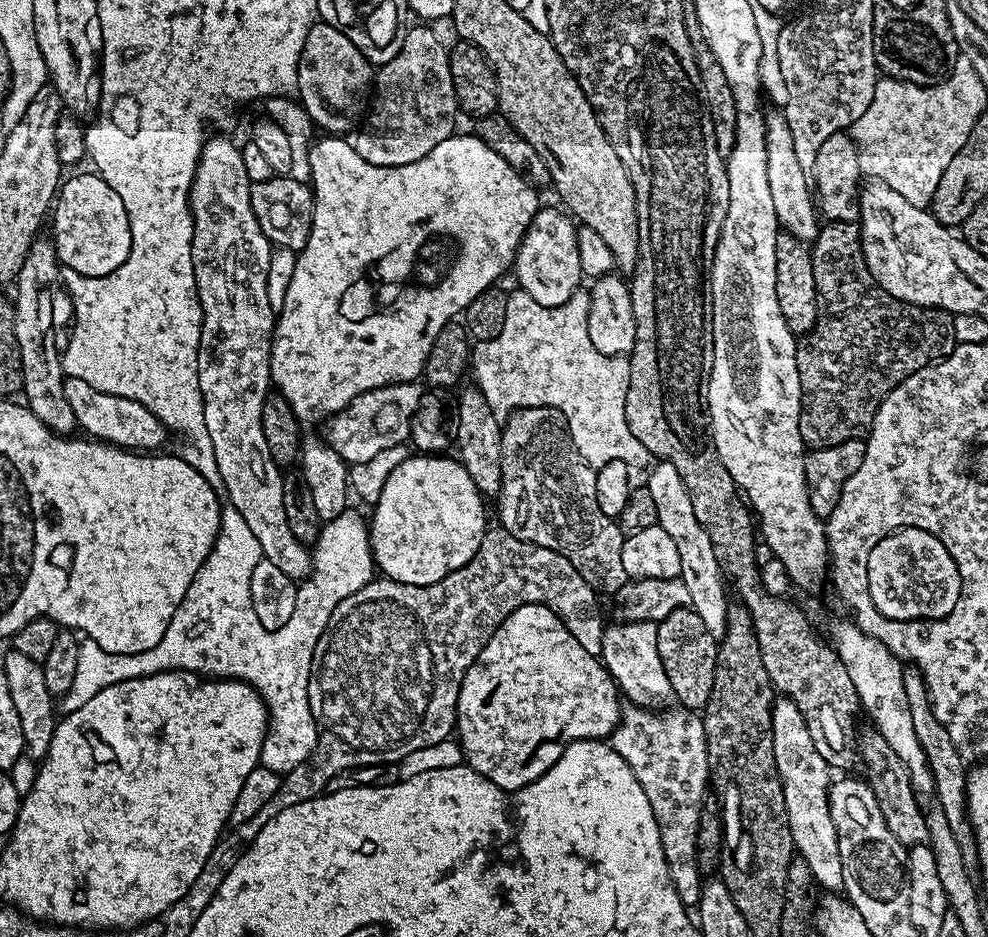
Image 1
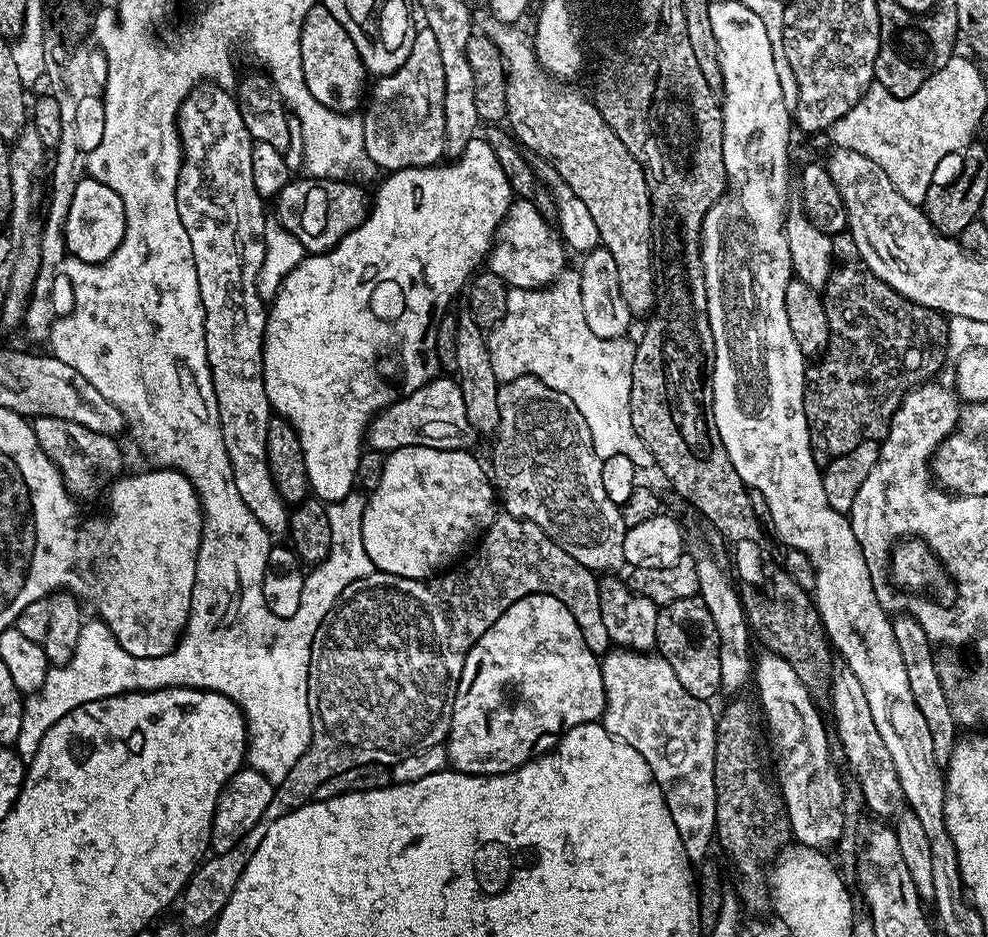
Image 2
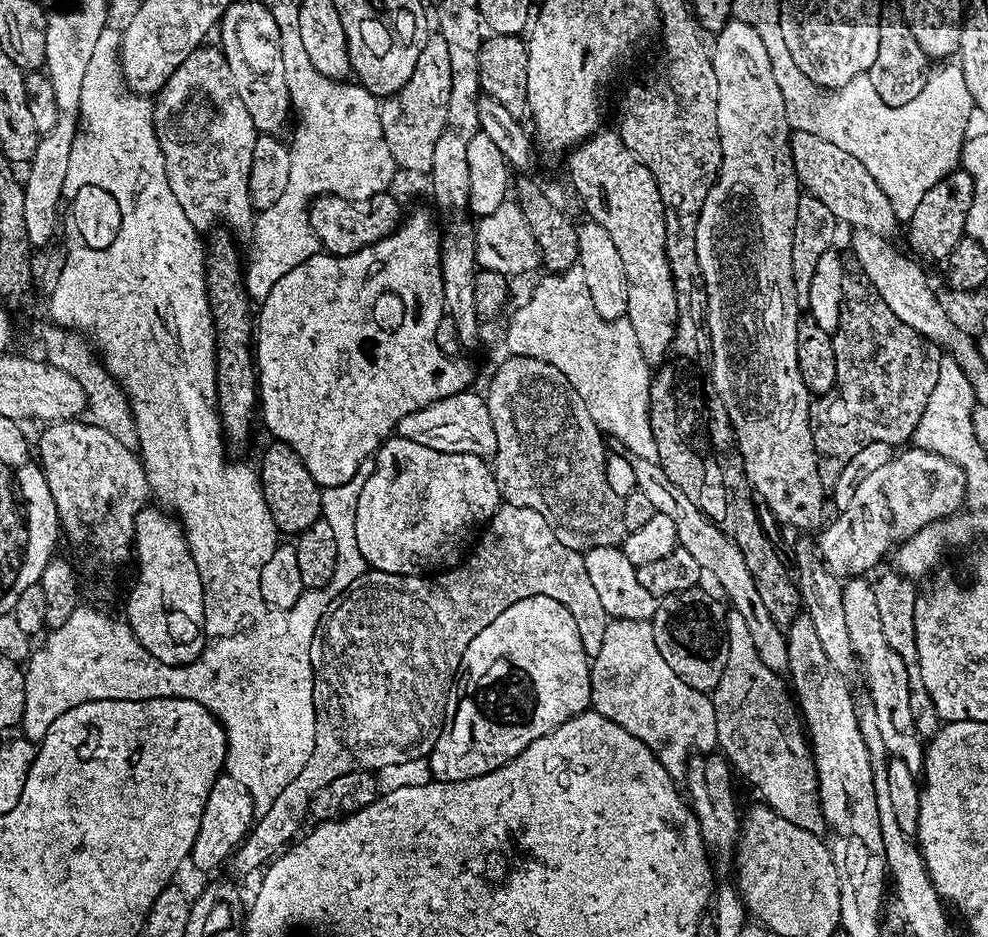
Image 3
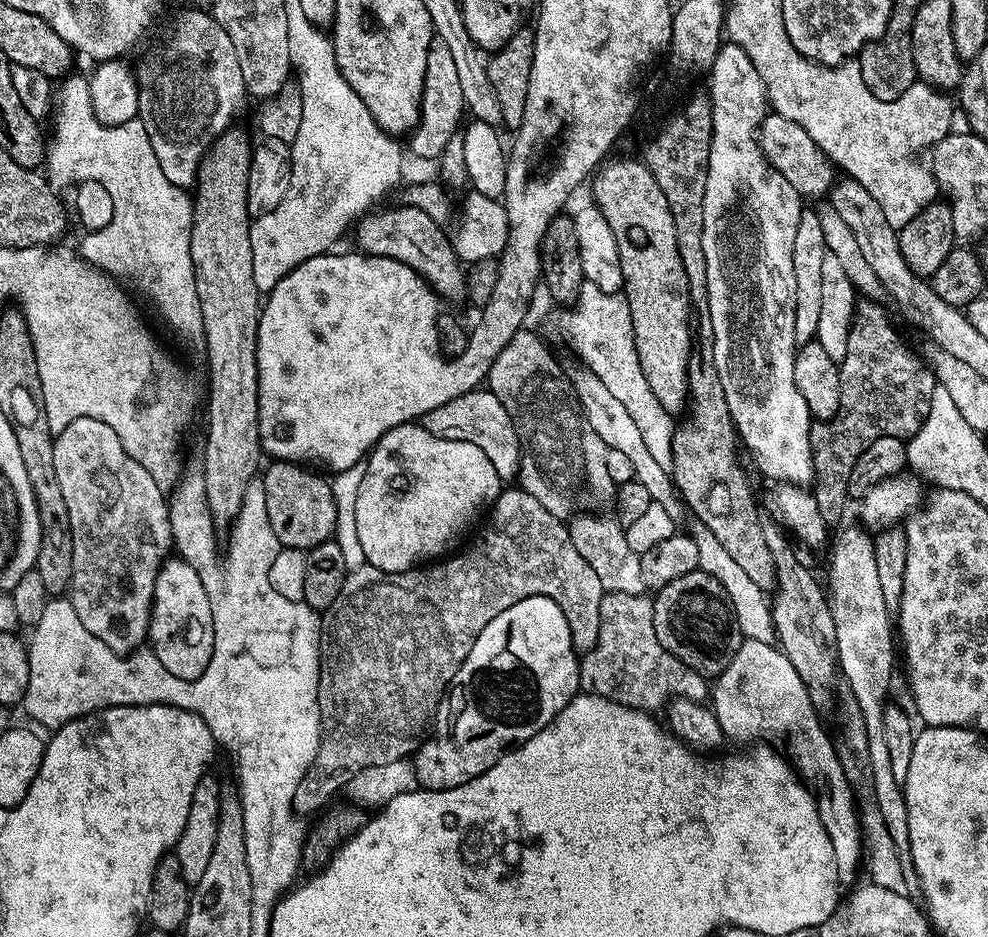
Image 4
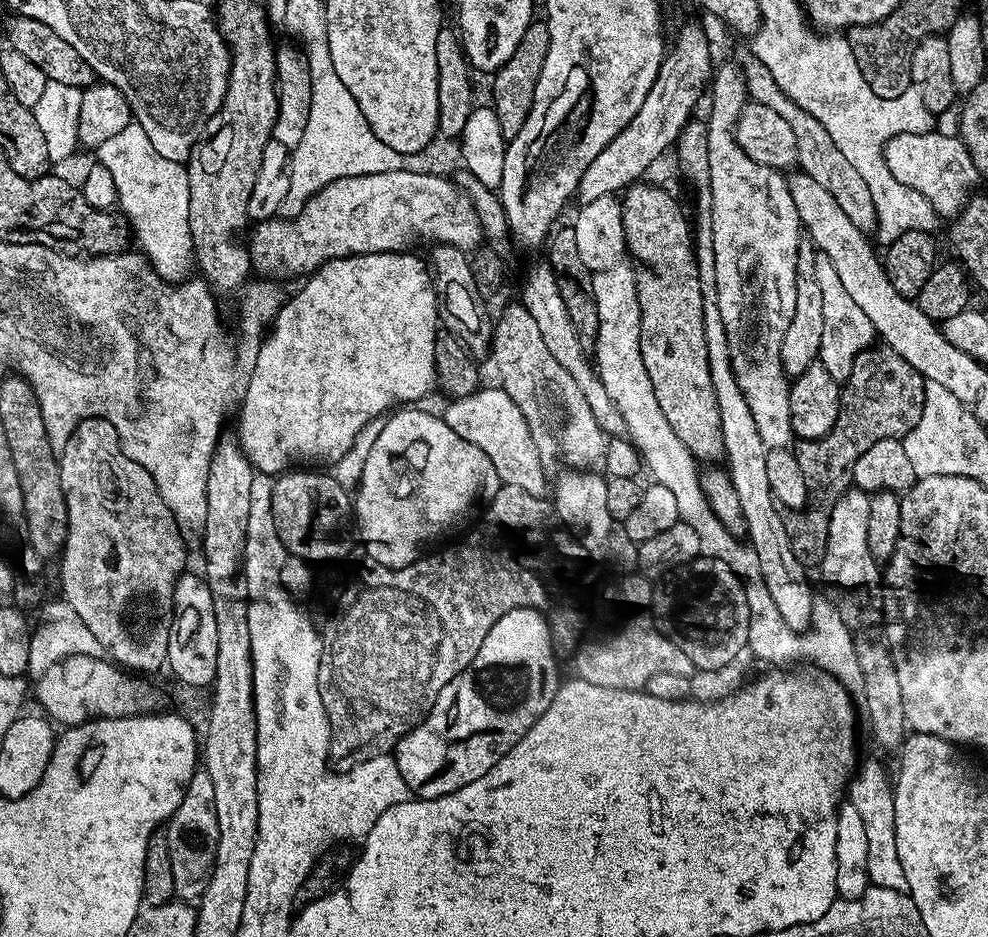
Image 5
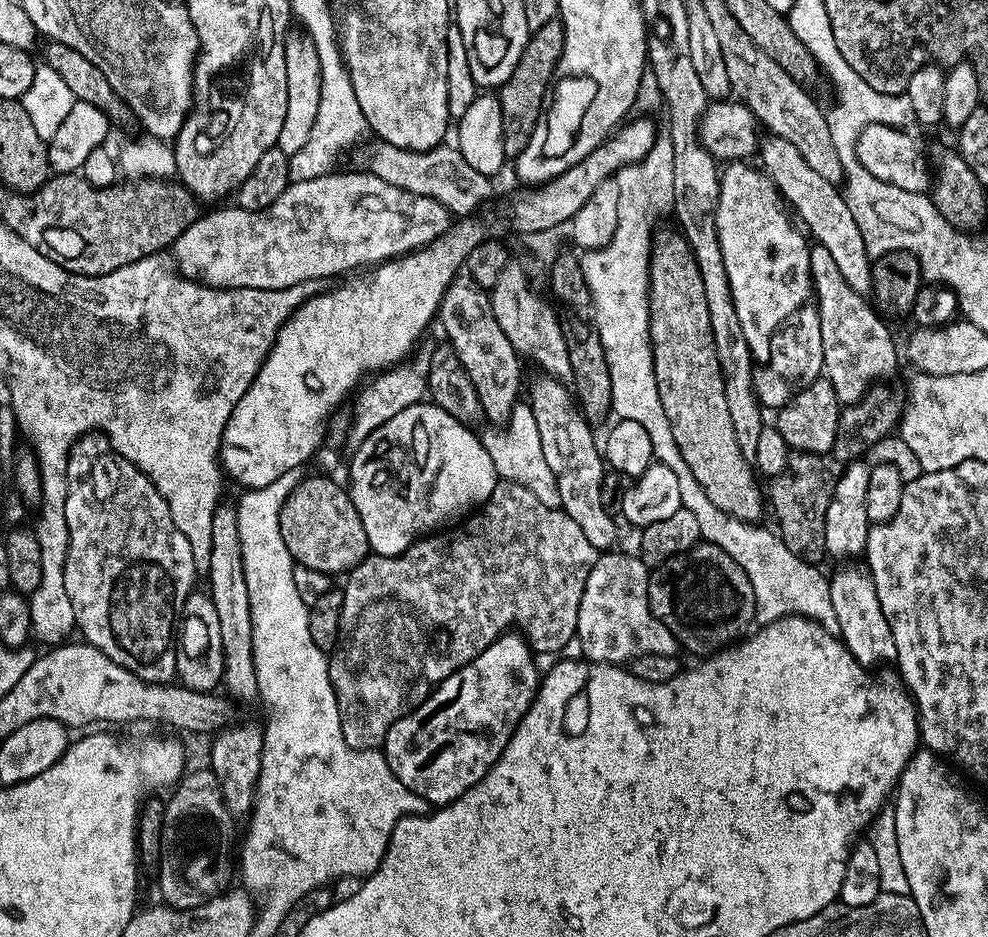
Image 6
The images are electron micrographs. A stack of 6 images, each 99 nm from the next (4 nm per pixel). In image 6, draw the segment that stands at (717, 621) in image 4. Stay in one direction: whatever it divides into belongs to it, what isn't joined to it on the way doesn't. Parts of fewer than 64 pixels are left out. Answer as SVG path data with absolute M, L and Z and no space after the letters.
M703 542L670 558L649 575L648 601L652 613L674 634L677 645L699 658L737 643L756 618L754 586L750 586L746 570L726 550Z

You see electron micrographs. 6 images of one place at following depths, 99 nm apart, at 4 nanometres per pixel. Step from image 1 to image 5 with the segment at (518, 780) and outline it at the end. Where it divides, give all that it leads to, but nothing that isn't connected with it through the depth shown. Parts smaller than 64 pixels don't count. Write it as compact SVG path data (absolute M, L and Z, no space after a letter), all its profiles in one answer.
M515 608L502 614L502 618L490 626L490 634L486 634L478 654L474 654L471 666L458 673L436 695L427 716L397 742L394 759L408 789L417 797L433 800L474 782L474 778L482 778L482 774L497 764L523 738L526 730L546 714L546 706L550 706L562 683L556 660L558 653L552 642L552 629L543 612Z

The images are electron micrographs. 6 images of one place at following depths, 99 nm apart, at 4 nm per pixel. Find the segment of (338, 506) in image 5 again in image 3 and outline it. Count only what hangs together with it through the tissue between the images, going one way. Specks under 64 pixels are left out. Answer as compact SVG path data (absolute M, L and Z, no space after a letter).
M274 440L264 452L258 463L260 489L266 498L266 506L274 518L277 529L281 533L292 532L299 534L314 526L320 514L320 485L314 482L310 470L306 470L304 462L297 456L297 452L285 443Z

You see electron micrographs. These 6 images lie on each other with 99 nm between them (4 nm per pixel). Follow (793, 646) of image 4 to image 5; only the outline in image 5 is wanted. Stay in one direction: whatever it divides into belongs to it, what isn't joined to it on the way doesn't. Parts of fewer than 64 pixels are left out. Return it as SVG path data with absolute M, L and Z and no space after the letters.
M692 118L681 130L674 145L676 164L684 171L684 176L696 187L696 220L694 216L694 247L698 278L702 286L702 326L706 330L706 354L710 362L710 378L714 386L714 394L718 398L718 414L722 418L722 442L724 443L724 460L726 471L734 482L734 491L738 494L738 503L742 506L743 527L748 528L747 539L755 550L760 563L760 573L766 582L768 593L778 606L782 618L794 630L804 630L812 623L812 602L814 593L808 585L809 573L804 565L794 558L794 550L790 550L790 534L786 534L786 526L781 509L773 499L769 479L766 478L766 458L769 449L762 442L762 434L758 434L758 426L754 422L754 414L750 414L750 406L738 386L738 378L734 378L734 370L730 362L730 346L726 342L726 326L722 326L722 313L718 311L718 290L714 278L714 234L712 233L712 191L710 190L710 154L708 153L708 126L703 119Z

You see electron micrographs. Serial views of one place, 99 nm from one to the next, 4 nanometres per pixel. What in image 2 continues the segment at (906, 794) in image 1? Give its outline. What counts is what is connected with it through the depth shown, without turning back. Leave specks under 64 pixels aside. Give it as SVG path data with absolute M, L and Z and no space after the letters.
M838 660L833 663L828 686L836 732L844 748L846 760L856 776L855 783L865 807L869 807L878 816L895 817L905 807L902 784L894 761L891 760L890 750L886 749L882 734L878 733L878 726L871 717L871 709L859 679L845 662Z

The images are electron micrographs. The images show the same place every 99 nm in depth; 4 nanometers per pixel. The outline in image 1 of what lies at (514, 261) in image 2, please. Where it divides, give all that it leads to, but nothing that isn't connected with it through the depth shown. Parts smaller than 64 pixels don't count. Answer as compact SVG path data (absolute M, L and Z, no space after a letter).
M541 207L532 220L528 232L522 238L520 249L516 252L514 273L519 287L538 306L557 308L562 306L581 287L582 273L578 256L578 228L573 217L559 207Z

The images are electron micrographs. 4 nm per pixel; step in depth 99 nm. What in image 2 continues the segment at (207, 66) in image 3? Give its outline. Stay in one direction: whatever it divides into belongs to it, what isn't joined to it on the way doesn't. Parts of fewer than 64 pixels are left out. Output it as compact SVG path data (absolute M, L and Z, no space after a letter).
M204 82L192 89L180 103L176 114L176 129L180 132L182 163L176 187L178 218L190 234L190 246L194 266L198 270L198 290L202 294L204 307L204 329L206 330L206 358L214 382L214 398L218 402L218 422L222 442L230 460L232 481L246 502L246 510L262 522L262 526L273 537L284 536L288 530L289 505L276 493L272 471L267 462L266 432L274 417L266 398L264 385L264 331L268 321L266 301L258 294L256 279L262 270L264 257L265 197L258 194L254 186L252 169L252 135L246 130L245 113L237 97L223 92L220 86Z

